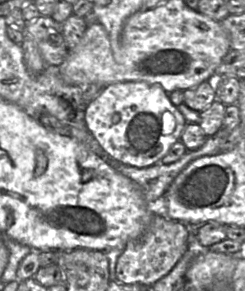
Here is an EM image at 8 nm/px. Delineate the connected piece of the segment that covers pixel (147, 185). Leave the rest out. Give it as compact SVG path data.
M211 136L207 137L200 148L187 150L178 161L171 164L159 162L149 167L137 168L112 159L105 151L102 151L100 158L113 169L133 180L140 187L149 210L155 213L159 212L159 202L170 184L188 164L200 157L217 153L220 153L218 138Z

